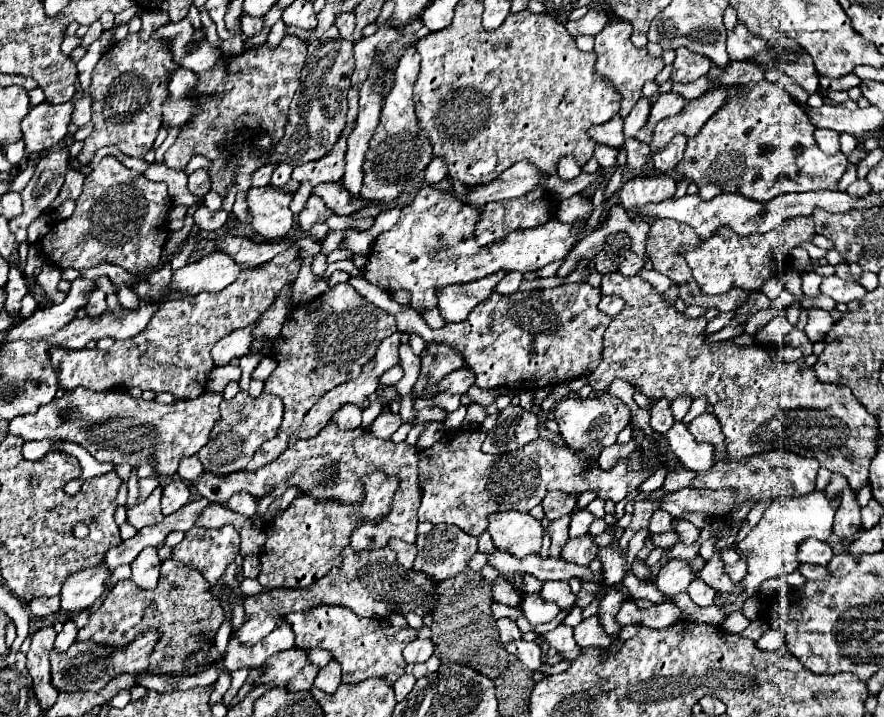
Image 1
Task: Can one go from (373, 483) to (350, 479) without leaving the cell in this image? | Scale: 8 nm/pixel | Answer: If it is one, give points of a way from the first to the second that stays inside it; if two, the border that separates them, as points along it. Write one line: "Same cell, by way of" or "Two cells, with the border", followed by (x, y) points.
Two cells, with the border (361, 501), (363, 498), (362, 476), (371, 474), (374, 470), (379, 469), (392, 476)

